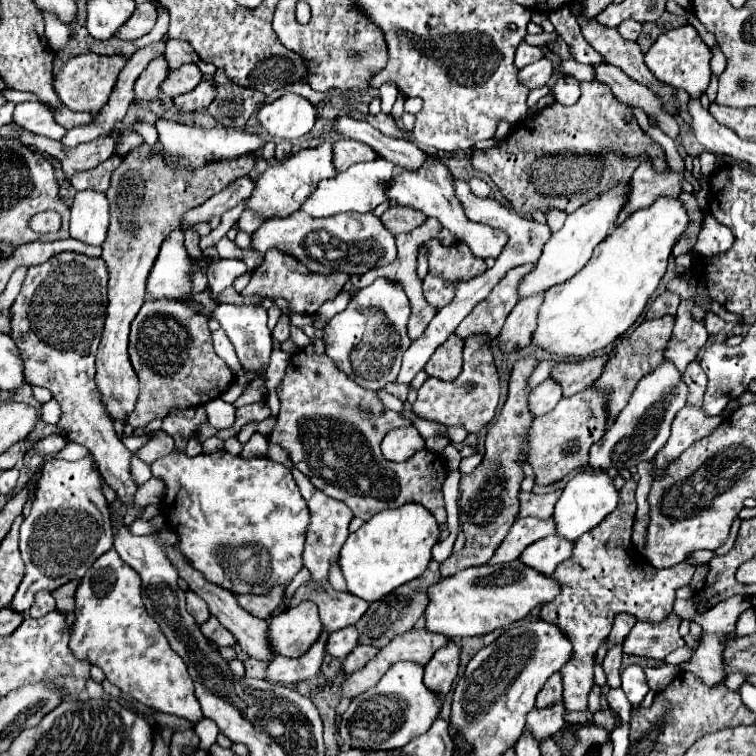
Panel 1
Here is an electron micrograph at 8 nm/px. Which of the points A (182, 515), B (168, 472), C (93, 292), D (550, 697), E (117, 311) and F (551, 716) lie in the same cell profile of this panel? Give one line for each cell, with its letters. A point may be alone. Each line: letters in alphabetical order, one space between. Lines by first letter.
A B
C
D
E
F

